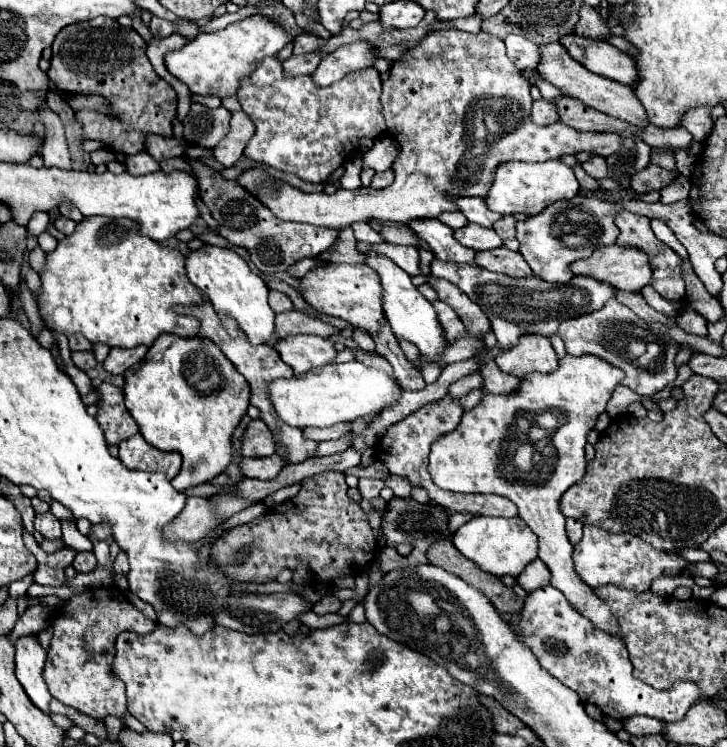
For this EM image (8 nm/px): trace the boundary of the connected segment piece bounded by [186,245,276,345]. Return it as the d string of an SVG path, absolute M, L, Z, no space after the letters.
M206 245L204 249L192 251L188 255L186 273L188 273L188 279L206 293L206 297L212 301L216 313L232 317L238 323L238 327L246 333L250 343L262 345L262 343L270 343L274 339L276 313L268 305L268 287L238 253L234 253L230 249Z

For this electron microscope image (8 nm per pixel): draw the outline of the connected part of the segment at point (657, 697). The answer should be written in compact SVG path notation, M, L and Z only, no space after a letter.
M552 585L532 591L526 597L522 619L518 623L518 639L528 643L540 665L560 683L576 691L582 703L594 703L606 717L630 719L634 715L654 717L666 723L682 721L692 705L702 701L698 683L690 679L676 681L670 689L658 691L632 675L632 663L622 641L592 627L578 611L566 603L566 597Z

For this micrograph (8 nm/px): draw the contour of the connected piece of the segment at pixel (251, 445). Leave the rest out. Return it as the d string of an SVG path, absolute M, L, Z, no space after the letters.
M252 419L246 435L242 437L242 455L244 457L268 457L276 453L276 443L262 419Z

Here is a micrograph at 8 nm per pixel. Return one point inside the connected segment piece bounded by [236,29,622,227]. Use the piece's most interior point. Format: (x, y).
(456, 105)

